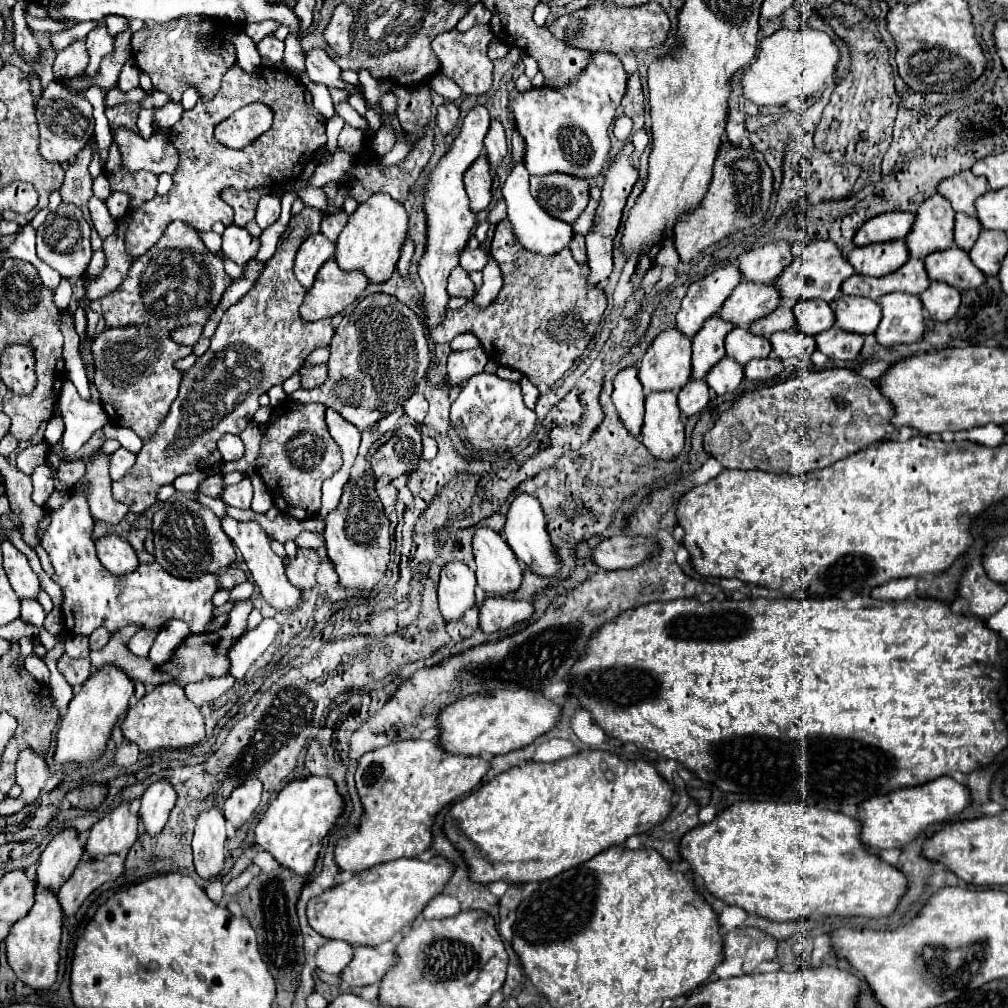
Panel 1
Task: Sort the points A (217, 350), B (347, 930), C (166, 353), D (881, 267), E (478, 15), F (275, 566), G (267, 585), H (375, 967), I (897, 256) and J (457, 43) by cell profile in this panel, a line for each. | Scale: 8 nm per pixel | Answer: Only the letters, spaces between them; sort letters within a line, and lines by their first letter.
A
B
C
D I
E
F G
H
J

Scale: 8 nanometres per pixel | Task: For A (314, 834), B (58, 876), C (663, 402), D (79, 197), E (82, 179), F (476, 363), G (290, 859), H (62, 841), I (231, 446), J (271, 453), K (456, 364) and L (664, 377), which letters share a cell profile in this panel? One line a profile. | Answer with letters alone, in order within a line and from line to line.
A G
B H
C
D E
F K
I
J
L

